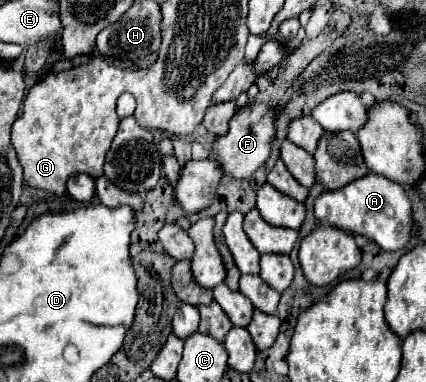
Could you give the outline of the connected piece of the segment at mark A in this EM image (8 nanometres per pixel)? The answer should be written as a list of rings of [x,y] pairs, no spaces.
[[[368,172],[366,176],[352,180],[350,184],[336,188],[336,190],[324,190],[314,200],[314,216],[318,222],[326,222],[334,228],[340,228],[350,234],[362,234],[370,238],[376,246],[382,250],[400,250],[408,244],[410,238],[410,200],[404,192],[404,188],[388,178],[382,178],[378,174]]]

